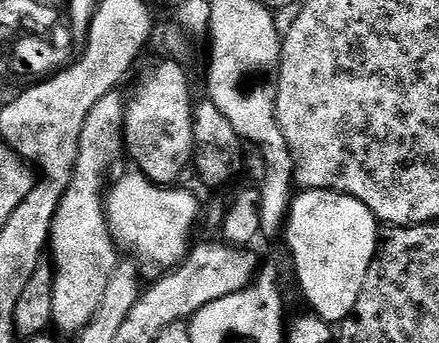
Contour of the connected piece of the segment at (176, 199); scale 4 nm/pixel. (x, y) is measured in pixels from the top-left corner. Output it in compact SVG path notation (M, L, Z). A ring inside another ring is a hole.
M139 172L124 174L116 183L109 185L106 190L106 209L108 212L108 224L112 228L112 233L121 243L132 246L135 261L139 263L145 271L158 270L157 272L167 272L180 265L188 255L190 243L193 241L192 229L196 226L196 221L201 221L202 206L200 202L188 190L176 190L180 188L169 188L166 186L156 186L146 175Z

